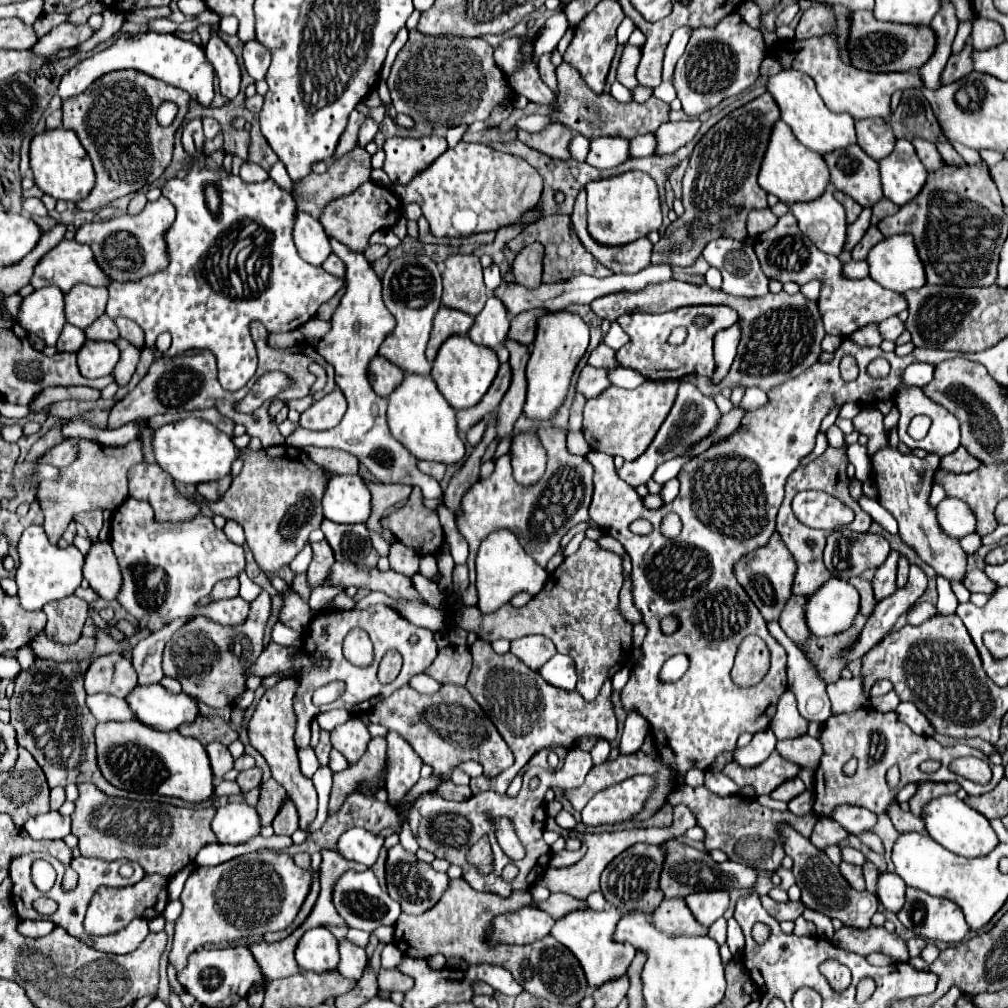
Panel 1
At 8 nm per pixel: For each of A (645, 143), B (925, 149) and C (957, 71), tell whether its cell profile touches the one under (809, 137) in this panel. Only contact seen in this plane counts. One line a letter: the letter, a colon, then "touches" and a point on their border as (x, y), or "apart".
A: apart
B: apart
C: apart

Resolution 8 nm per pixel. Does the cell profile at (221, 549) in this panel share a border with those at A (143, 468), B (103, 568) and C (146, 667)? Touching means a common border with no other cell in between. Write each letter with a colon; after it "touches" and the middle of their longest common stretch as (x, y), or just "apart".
A: touches (154, 512)
B: touches (119, 567)
C: touches (169, 621)

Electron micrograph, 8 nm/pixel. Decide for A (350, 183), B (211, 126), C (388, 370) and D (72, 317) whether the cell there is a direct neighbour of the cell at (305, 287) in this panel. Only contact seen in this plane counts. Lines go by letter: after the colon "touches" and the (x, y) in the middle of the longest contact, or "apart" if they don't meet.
A: touches (293, 200)
B: touches (202, 129)
C: apart
D: touches (107, 299)

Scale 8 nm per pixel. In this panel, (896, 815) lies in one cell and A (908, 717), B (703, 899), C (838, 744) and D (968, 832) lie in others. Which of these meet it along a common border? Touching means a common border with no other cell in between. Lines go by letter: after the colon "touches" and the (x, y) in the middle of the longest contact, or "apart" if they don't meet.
A: apart
B: apart
C: touches (889, 804)
D: touches (923, 825)

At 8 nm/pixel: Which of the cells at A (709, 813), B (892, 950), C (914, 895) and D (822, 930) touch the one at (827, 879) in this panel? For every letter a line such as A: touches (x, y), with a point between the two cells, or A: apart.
A: touches (793, 828)
B: touches (857, 927)
C: apart
D: touches (819, 912)

